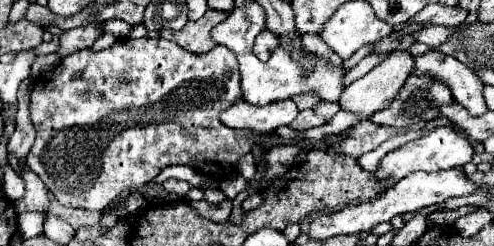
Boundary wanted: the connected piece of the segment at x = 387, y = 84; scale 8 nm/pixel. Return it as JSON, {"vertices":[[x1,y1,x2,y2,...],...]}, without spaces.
{"vertices":[[397,51,391,53,381,65,377,65,375,69,371,69,363,79,351,83,343,93,341,93,341,109,359,115,361,119,371,117,373,113,389,107,389,103,395,99,397,91,405,85,405,79,411,75,413,69,413,55,409,55,407,51]]}

